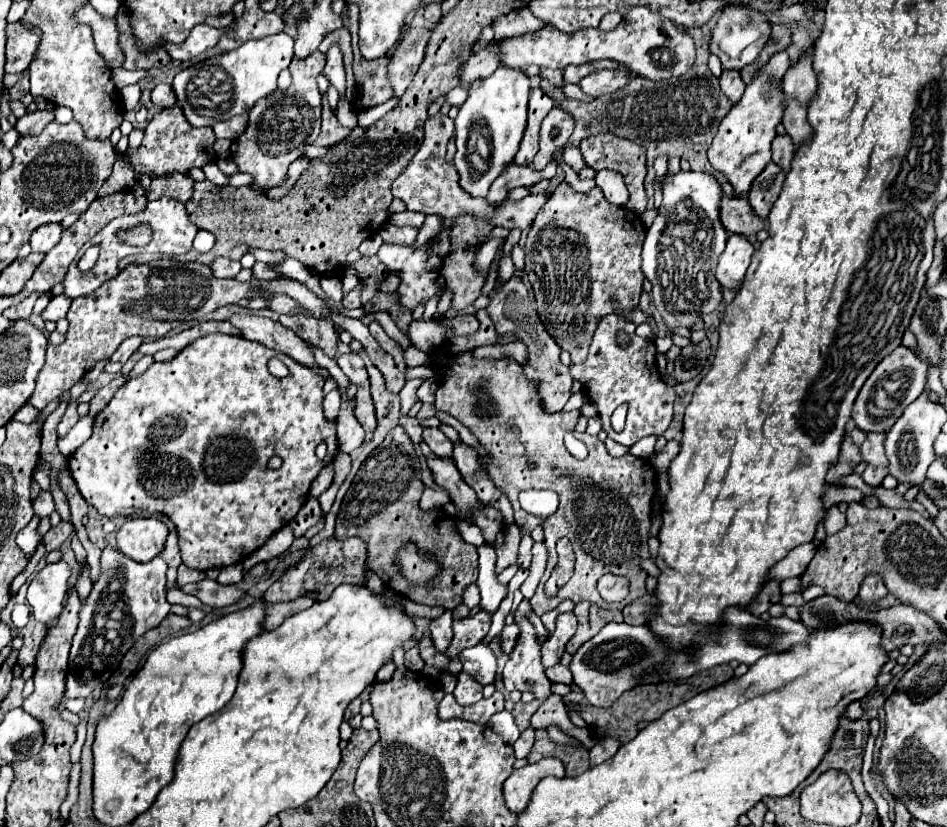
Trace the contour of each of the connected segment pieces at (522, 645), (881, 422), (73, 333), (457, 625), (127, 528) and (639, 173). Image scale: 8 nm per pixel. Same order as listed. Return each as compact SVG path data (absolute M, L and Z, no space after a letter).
M523 598L515 610L515 624L521 632L509 662L503 668L503 684L509 692L529 690L535 694L535 698L547 700L551 696L551 682L541 664L541 640L535 634L535 626L529 622L531 612L531 602Z
M897 346L877 364L877 368L863 384L851 412L855 424L863 432L887 432L891 424L895 424L895 420L903 414L903 408L907 408L907 404L911 404L923 392L927 382L927 370L927 362L915 356L913 350L909 350L907 346Z
M153 260L149 264L129 264L125 270L121 270L115 278L103 282L95 292L89 296L81 296L73 300L73 318L69 318L69 330L65 334L65 342L59 346L47 348L47 362L37 378L37 388L33 396L29 398L29 404L33 404L37 410L43 410L51 400L67 392L73 384L77 384L85 372L89 372L97 362L107 360L125 338L141 336L141 338L159 338L165 336L169 330L177 328L181 322L191 322L203 318L207 312L225 306L235 304L247 298L249 292L265 292L265 294L289 294L295 298L303 308L307 308L313 316L325 316L331 318L337 326L345 328L355 340L363 344L367 350L371 362L379 368L379 372L385 378L385 384L391 392L399 394L399 390L405 384L403 372L395 368L395 362L387 352L375 344L373 336L369 334L369 328L357 320L349 318L341 312L335 312L323 298L319 298L315 292L307 288L307 284L293 280L289 276L279 276L273 280L259 280L251 278L247 282L239 280L221 280L213 276L211 268L199 262L177 262L177 260Z
M479 610L477 614L473 616L467 616L463 620L455 620L453 622L453 642L451 642L451 648L447 650L447 656L451 658L451 664L449 664L449 672L451 674L459 674L461 672L461 664L459 664L459 658L457 654L467 648L467 646L477 646L483 642L483 638L487 636L489 628L491 628L491 614L485 612L485 610Z
M131 518L117 532L117 548L135 562L149 562L165 544L169 530L155 518Z
M601 132L601 134L591 134L589 138L583 138L581 144L581 154L587 162L589 168L593 170L617 170L623 174L625 178L625 184L629 188L629 202L625 204L629 210L637 212L637 214L643 214L645 208L647 208L647 194L645 194L645 186L643 186L643 180L647 176L647 168L645 168L645 148L635 144L633 140L627 140L627 138L619 138L615 136L613 132Z

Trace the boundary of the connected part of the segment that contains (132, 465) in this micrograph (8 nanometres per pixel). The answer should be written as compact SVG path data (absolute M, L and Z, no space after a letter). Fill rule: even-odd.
M219 332L217 334L209 334L209 336L203 336L203 338L195 340L187 348L183 348L173 360L169 360L169 362L153 362L141 376L127 380L115 392L115 396L107 404L107 408L95 418L93 436L69 456L69 470L71 470L73 480L77 482L79 492L87 500L87 504L91 504L101 516L113 518L113 516L119 516L119 514L125 514L125 512L131 512L131 510L161 512L161 514L169 516L171 522L177 528L183 564L187 564L189 568L195 568L195 570L223 568L223 566L229 566L229 564L233 564L237 560L243 560L247 554L251 554L253 550L263 546L273 532L277 532L289 520L293 520L295 514L299 512L299 508L303 506L305 498L307 498L311 482L317 478L321 468L325 468L327 464L333 462L335 454L339 452L337 430L335 430L337 422L325 418L325 414L323 414L323 398L325 398L325 394L323 394L323 376L319 376L319 372L315 368L299 364L299 362L291 360L289 356L285 356L283 352L275 352L271 348L263 348L263 344L251 342L251 340L243 338L243 336L231 336L231 334L219 334ZM273 356L277 356L289 368L289 376L277 378L277 376L273 376L267 370L267 360L273 358ZM321 440L327 442L327 456L323 460L319 460L315 456L315 448L317 448L317 444ZM271 456L283 458L281 468L271 470L267 466L267 460Z

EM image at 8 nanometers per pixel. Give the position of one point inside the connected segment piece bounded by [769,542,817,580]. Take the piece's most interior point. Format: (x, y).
(795, 563)

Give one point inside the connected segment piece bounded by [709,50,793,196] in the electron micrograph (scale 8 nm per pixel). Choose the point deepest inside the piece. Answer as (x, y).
(742, 147)

